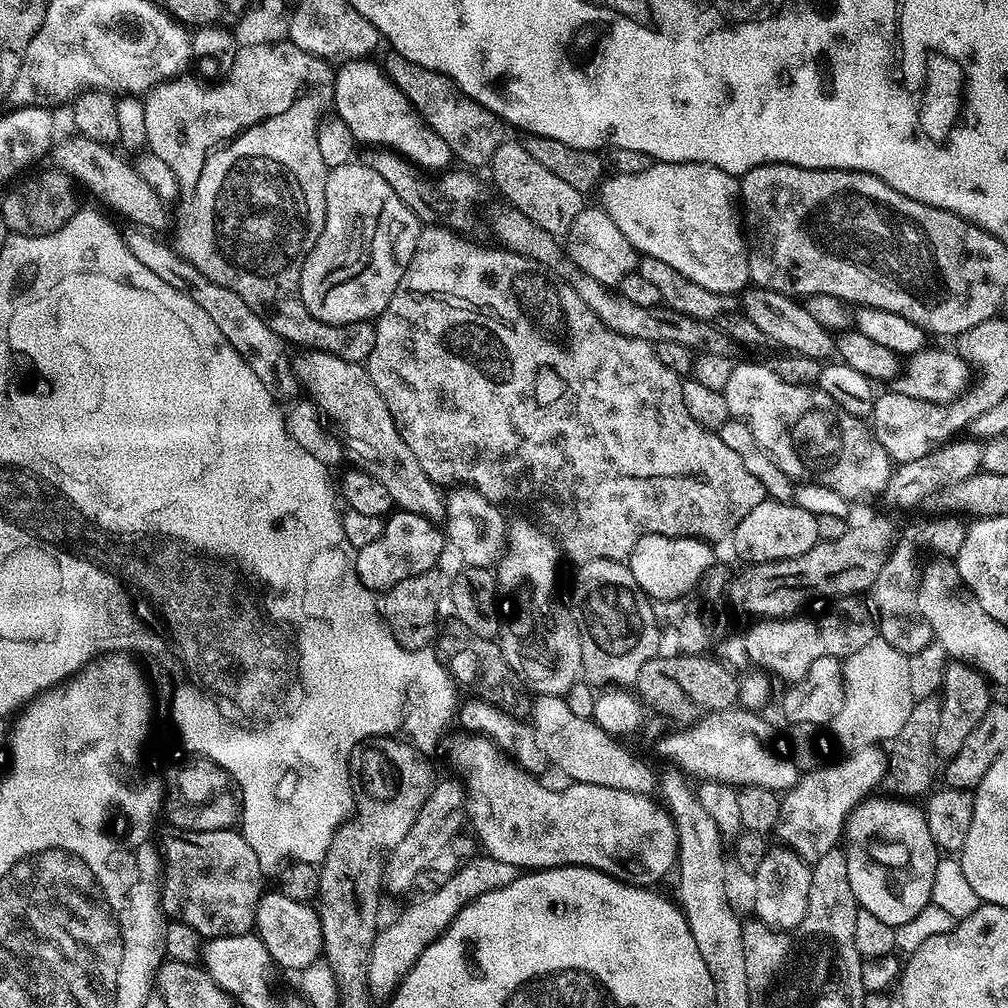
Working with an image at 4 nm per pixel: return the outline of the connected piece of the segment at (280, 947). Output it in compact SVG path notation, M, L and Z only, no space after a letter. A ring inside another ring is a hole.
M279 890L265 891L256 907L255 935L266 946L273 965L277 969L293 968L296 974L317 963L324 951L324 935L320 925L320 913L312 904L294 902Z

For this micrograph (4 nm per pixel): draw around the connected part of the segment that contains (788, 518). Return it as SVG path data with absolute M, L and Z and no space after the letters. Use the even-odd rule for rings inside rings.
M765 498L738 522L730 537L732 548L736 556L744 560L745 565L765 564L786 558L798 558L798 554L806 554L821 539L818 534L817 516L810 514L810 510L802 510L794 502L769 500Z

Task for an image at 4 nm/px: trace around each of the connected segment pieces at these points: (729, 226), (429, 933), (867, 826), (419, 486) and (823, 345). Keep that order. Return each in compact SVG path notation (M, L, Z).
M653 162L650 170L642 170L642 174L612 174L603 183L604 201L602 207L605 212L614 218L614 226L630 238L630 246L634 246L640 256L649 256L650 258L662 258L666 266L674 266L678 274L690 278L690 282L698 282L698 286L706 286L706 290L711 292L727 292L729 294L739 293L741 290L749 287L748 278L748 246L745 233L742 231L742 212L738 207L738 180L737 177L726 174L709 164L662 164Z
M480 854L477 860L464 864L445 884L440 884L425 900L409 906L400 918L389 928L381 927L374 938L374 946L370 950L370 974L368 975L368 990L377 1001L387 1001L395 992L404 975L411 970L414 962L454 922L454 918L474 898L486 894L490 890L498 890L502 886L510 886L518 875L518 870L506 862L493 860L487 854Z
M883 799L863 803L848 817L846 870L850 874L850 890L854 890L857 905L874 914L874 918L882 918L882 922L895 926L910 922L918 910L930 903L938 849L930 838L924 813L919 807L914 808L916 806L910 802Z
M303 349L298 355L293 355L292 367L299 385L304 390L306 388L309 399L330 422L340 424L340 434L347 451L349 448L362 462L363 471L382 482L397 509L420 512L431 520L443 513L444 498L439 494L439 487L427 477L418 458L411 453L410 446L403 441L385 400L370 381L365 365L348 363L326 351Z
M755 286L749 287L743 296L742 311L750 318L750 322L754 322L754 326L758 326L758 330L762 330L765 341L772 343L773 340L774 343L781 344L779 346L781 349L801 352L821 362L833 359L836 352L836 340L833 333L825 330L799 299Z

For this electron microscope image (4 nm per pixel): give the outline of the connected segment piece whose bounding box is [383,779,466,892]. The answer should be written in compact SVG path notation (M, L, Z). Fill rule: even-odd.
M437 779L432 786L430 798L422 806L418 818L414 818L414 826L406 830L406 838L398 842L388 853L384 862L383 887L392 892L404 892L448 847L452 839L466 824L466 788L456 780Z

